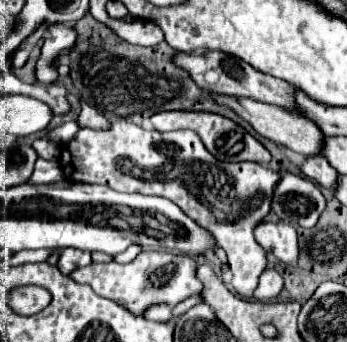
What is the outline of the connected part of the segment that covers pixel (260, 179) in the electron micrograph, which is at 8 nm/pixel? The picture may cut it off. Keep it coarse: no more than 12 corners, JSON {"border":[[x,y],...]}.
{"border":[[125,119],[61,145],[69,181],[159,195],[215,235],[235,291],[267,265],[253,231],[275,171],[219,161],[189,129]]}

